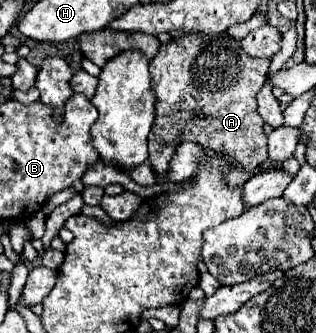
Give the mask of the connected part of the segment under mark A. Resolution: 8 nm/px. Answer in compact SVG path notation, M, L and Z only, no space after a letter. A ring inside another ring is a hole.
M188 32L168 44L162 44L158 54L150 60L150 72L152 72L152 86L154 86L154 92L156 92L156 118L154 118L154 126L150 130L150 136L148 136L148 150L150 150L150 166L154 168L154 172L158 176L164 176L166 170L168 170L168 162L174 154L174 148L182 142L182 140L192 140L192 142L200 142L206 150L210 152L222 152L222 154L230 154L240 166L244 172L254 172L258 164L266 162L268 160L268 148L266 148L266 134L262 130L264 126L264 120L260 118L260 114L256 112L256 94L260 92L260 88L264 86L266 82L266 74L268 74L268 66L270 66L270 60L268 58L254 58L254 56L248 56L242 48L240 48L240 42L234 40L234 38L228 38L228 34L198 34L198 32Z

